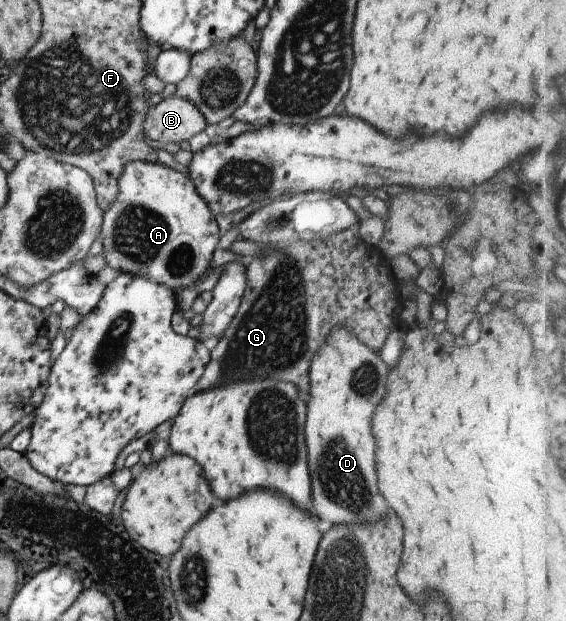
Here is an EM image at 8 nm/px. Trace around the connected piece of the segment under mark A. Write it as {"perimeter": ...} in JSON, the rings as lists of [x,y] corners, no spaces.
{"perimeter":[[[132,161],[123,166],[117,178],[115,200],[103,211],[99,232],[105,266],[122,273],[140,275],[178,293],[194,284],[210,266],[212,252],[218,246],[217,222],[190,179],[158,162]]]}

